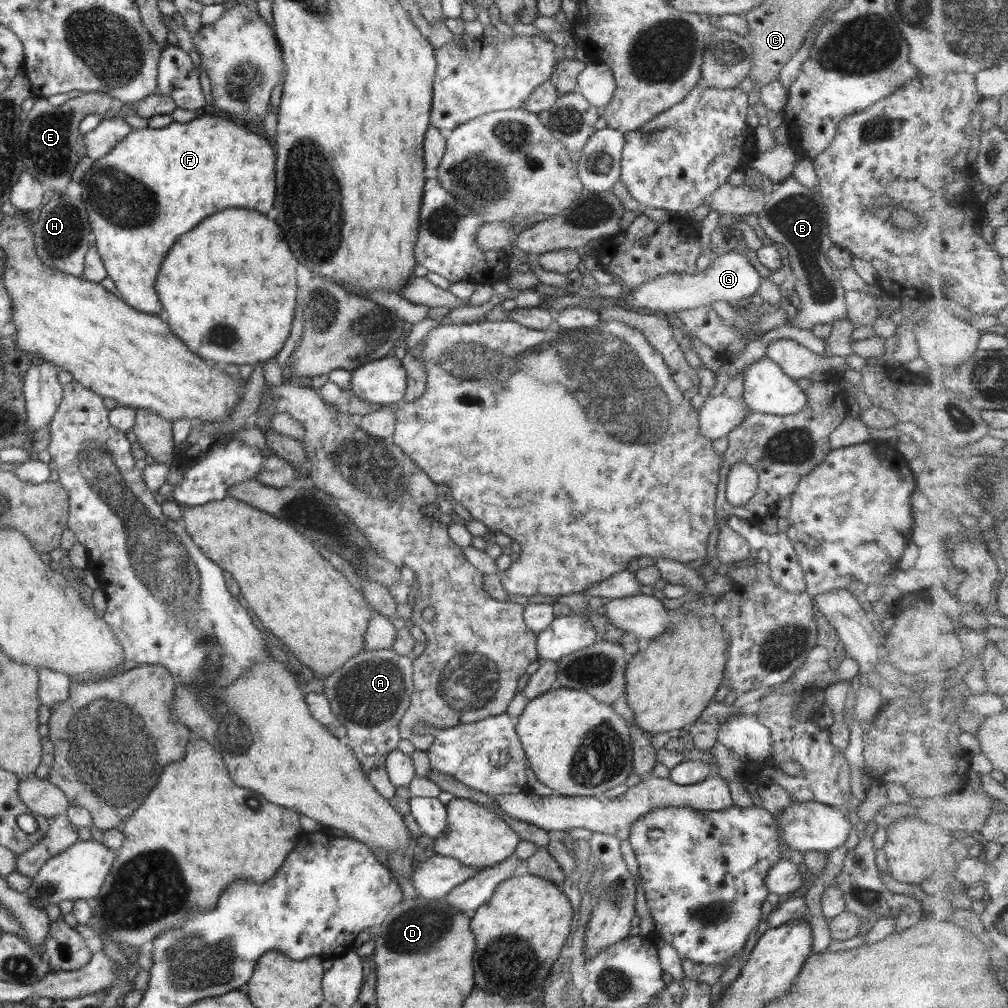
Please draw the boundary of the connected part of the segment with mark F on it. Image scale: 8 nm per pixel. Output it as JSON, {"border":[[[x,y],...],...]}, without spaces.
{"border":[[[202,112],[188,123],[172,120],[171,124],[159,129],[148,126],[132,129],[105,156],[92,160],[87,174],[83,174],[79,181],[80,196],[85,196],[85,200],[81,201],[85,204],[89,228],[95,238],[93,245],[103,262],[106,276],[113,281],[122,302],[139,313],[157,315],[161,312],[161,304],[154,289],[161,260],[173,242],[197,226],[199,220],[223,208],[247,208],[261,214],[269,212],[275,196],[273,162],[273,148],[267,140],[243,126],[237,126],[233,121]]]}

